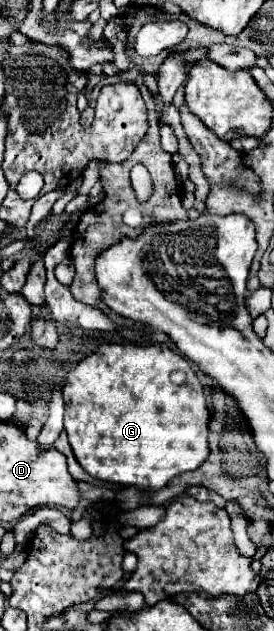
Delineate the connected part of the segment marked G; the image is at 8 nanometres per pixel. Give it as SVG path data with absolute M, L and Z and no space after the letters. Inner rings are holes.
M102 344L101 348L83 358L71 372L67 378L67 384L63 386L63 398L65 398L65 430L69 436L69 444L73 446L75 458L77 462L83 466L83 470L87 474L91 474L97 480L105 480L105 482L113 482L113 484L123 484L123 486L137 486L141 490L161 490L163 486L167 486L175 476L183 474L183 472L191 472L197 470L209 456L209 408L207 408L207 398L203 392L203 386L199 382L199 378L195 376L195 372L191 370L189 362L179 356L177 352L173 352L167 344ZM187 370L187 378L183 384L175 386L169 378L171 372L185 372Z

